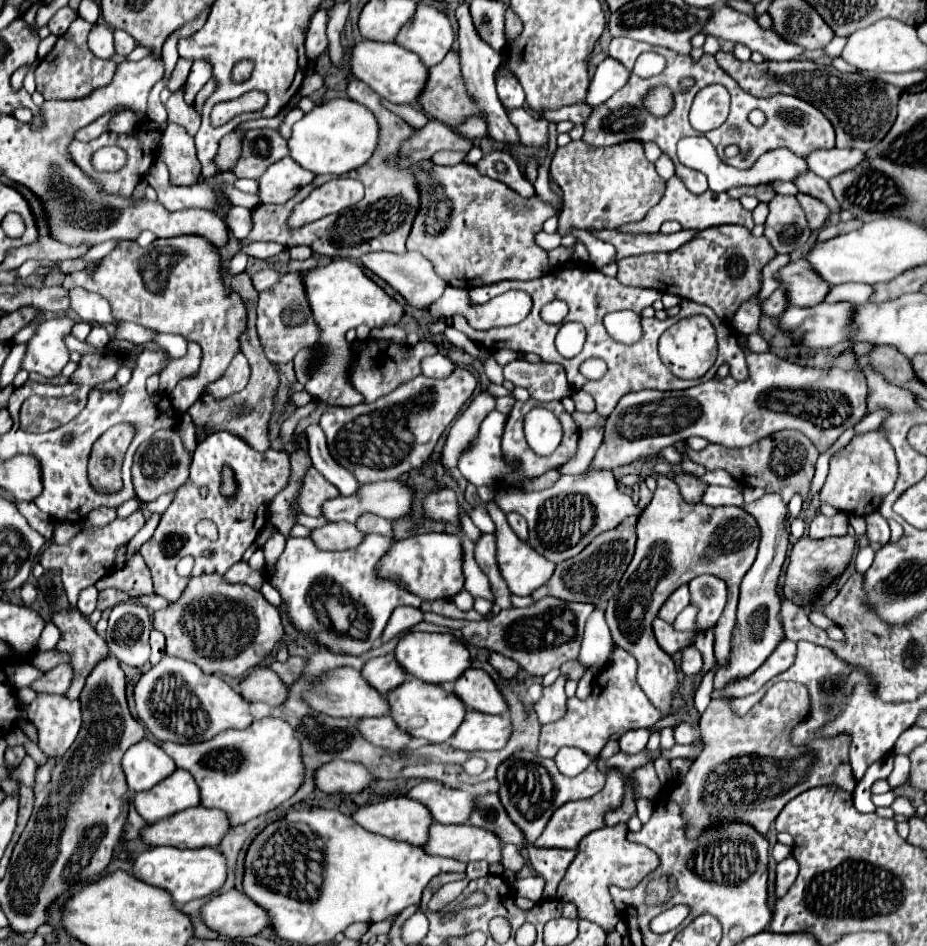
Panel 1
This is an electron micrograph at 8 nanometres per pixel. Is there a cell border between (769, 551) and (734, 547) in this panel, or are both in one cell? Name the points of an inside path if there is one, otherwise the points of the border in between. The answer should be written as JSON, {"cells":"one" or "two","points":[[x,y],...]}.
{"cells":"two","points":[[739,588],[744,575],[748,574],[750,567],[755,563],[761,539],[760,526],[757,526],[756,518],[753,518],[753,515],[744,509]]}

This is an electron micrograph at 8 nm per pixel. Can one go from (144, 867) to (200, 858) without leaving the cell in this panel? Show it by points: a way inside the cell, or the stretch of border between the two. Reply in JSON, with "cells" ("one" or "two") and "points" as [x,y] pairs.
{"cells":"one","points":[[146,875],[155,878]]}

